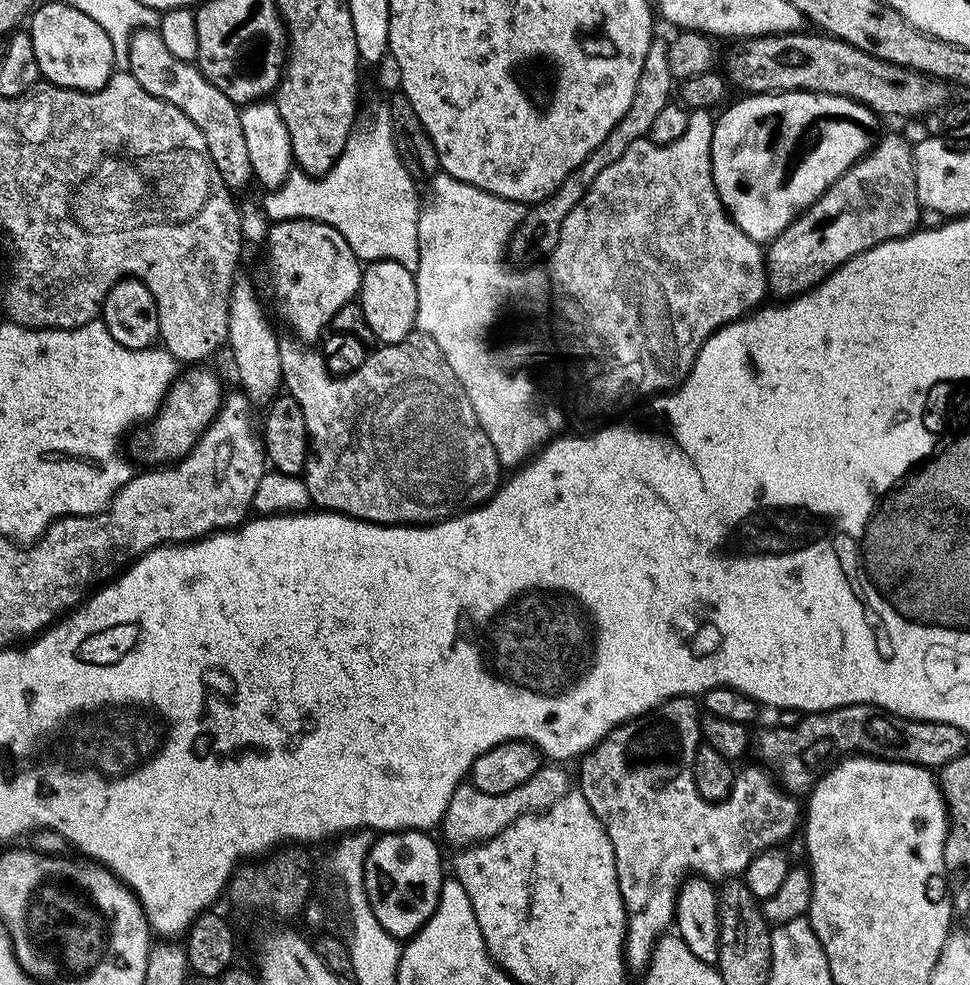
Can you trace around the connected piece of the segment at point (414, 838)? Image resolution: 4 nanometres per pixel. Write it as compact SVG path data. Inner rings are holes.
M424 830L377 835L366 858L364 889L370 910L374 910L374 918L382 922L384 929L401 942L415 936L420 927L436 913L446 879L444 864L440 861L441 845L436 845L428 836L431 835Z

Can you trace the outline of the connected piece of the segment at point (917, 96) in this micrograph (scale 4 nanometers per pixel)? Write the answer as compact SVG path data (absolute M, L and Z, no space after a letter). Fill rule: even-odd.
M808 31L754 36L733 43L736 45L729 50L722 65L729 85L736 87L737 84L744 94L817 92L841 96L865 104L880 118L924 116L935 108L943 109L949 103L949 85L943 79L933 79L902 65L882 61L836 36Z

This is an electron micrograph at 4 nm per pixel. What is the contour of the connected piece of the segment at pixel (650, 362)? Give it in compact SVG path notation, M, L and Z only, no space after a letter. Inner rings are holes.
M708 110L689 111L690 126L678 142L670 146L658 146L650 139L639 140L618 158L618 162L606 166L598 178L586 190L586 198L570 210L566 222L562 222L562 234L558 237L558 246L548 255L546 261L546 279L550 285L550 304L556 308L556 336L560 339L560 348L568 355L568 364L572 367L572 400L576 403L576 420L580 424L601 423L611 412L620 412L631 406L635 400L647 401L661 392L670 392L679 388L680 383L690 374L698 358L698 350L717 330L735 320L741 320L749 312L765 303L768 291L768 270L766 252L761 245L742 234L739 226L732 221L712 177L712 139L716 125L713 113Z

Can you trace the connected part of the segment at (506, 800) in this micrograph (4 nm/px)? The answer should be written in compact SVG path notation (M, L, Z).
M556 762L541 763L540 768L534 770L534 774L530 774L530 778L526 778L526 782L522 782L522 786L514 786L514 790L506 790L506 794L482 794L482 790L478 790L471 782L460 783L446 806L446 814L442 821L445 840L443 840L443 843L445 845L447 845L446 843L453 844L453 849L463 850L471 845L481 844L483 840L494 838L518 818L534 816L537 812L547 812L550 806L554 806L554 802L558 802L573 787L573 777L571 780L564 768L567 767Z

